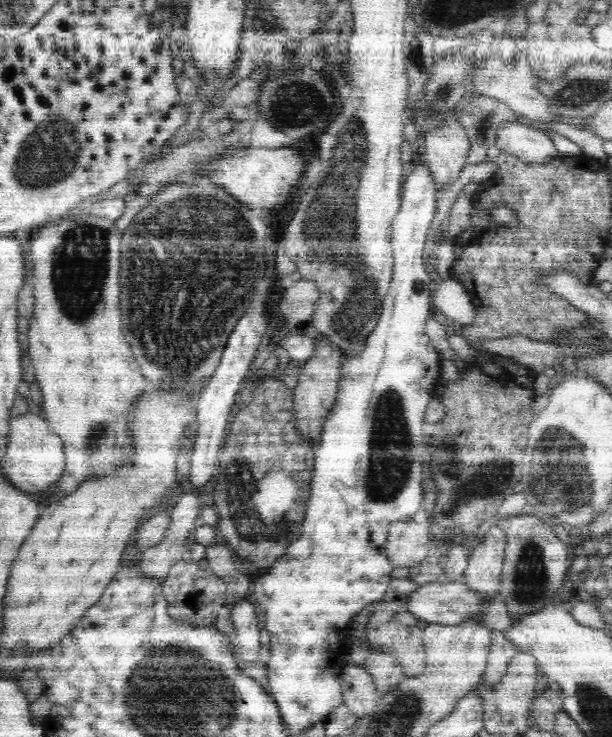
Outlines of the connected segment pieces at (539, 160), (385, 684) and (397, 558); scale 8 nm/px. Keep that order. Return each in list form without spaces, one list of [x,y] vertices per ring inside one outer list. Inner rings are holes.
[[[504,122],[498,128],[496,146],[528,164],[544,164],[559,156],[548,135],[520,122]]]
[[[369,648],[371,655],[367,658],[363,667],[374,679],[375,687],[381,695],[385,695],[390,689],[404,680],[406,675],[401,670],[394,656],[387,653],[378,653]]]
[[[414,520],[394,522],[385,546],[392,566],[404,569],[423,563],[434,551],[427,532],[425,524]]]

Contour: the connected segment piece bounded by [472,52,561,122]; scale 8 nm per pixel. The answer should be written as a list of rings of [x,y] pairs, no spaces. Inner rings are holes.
[[[520,52],[512,64],[504,64],[500,54],[488,54],[480,58],[478,66],[474,68],[472,82],[478,92],[476,95],[486,95],[508,104],[508,107],[518,116],[538,122],[554,122],[561,118],[550,109],[546,96],[534,88],[534,76],[532,76],[532,67],[528,64],[526,52]]]

